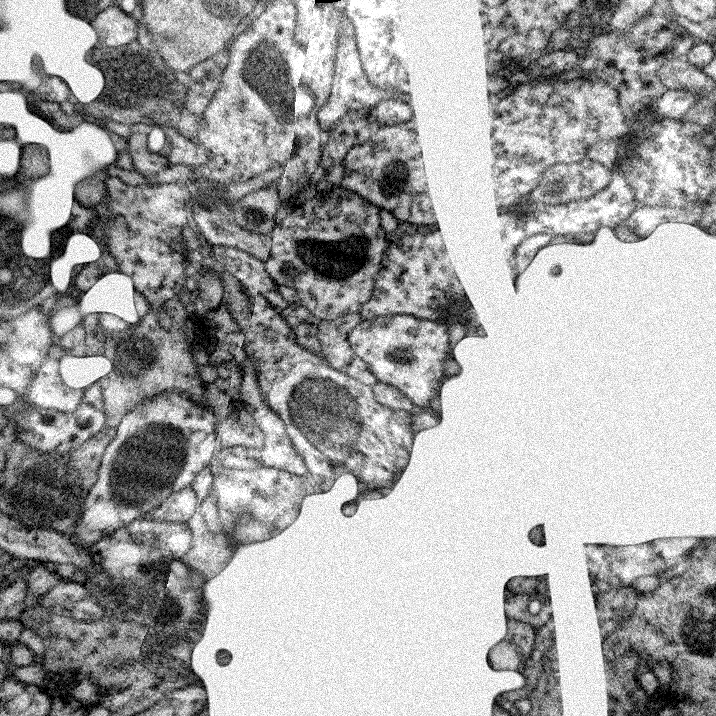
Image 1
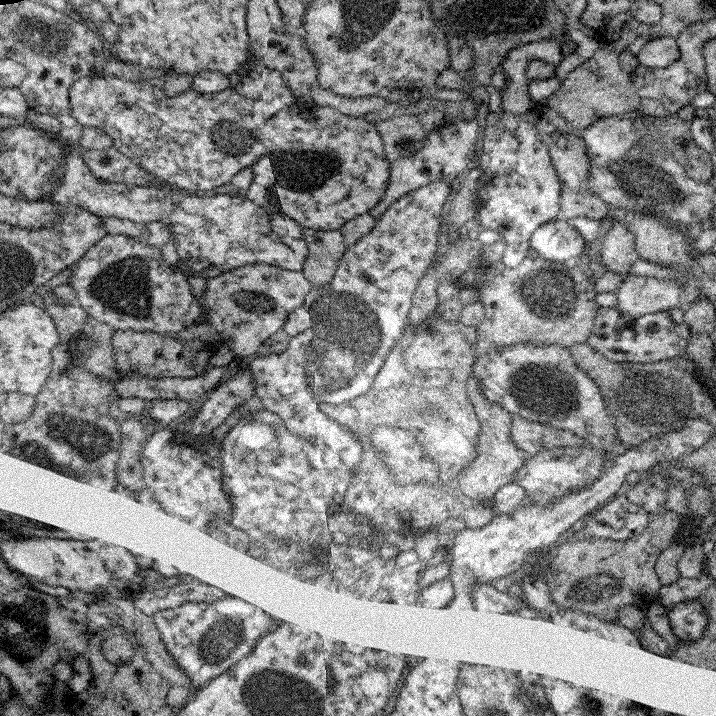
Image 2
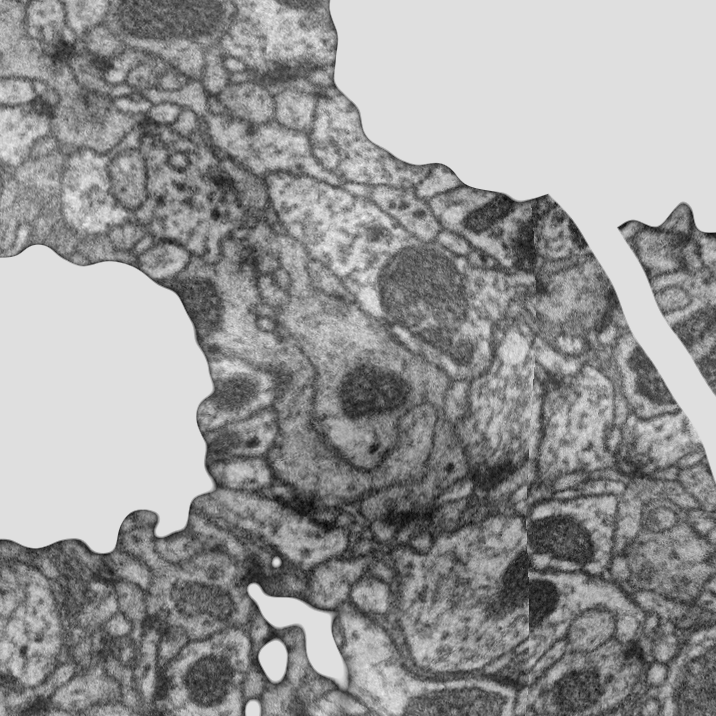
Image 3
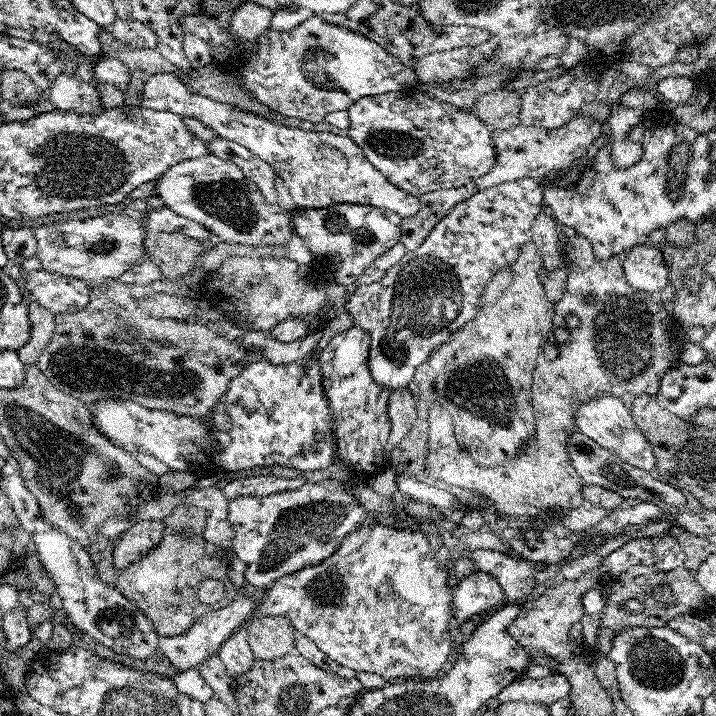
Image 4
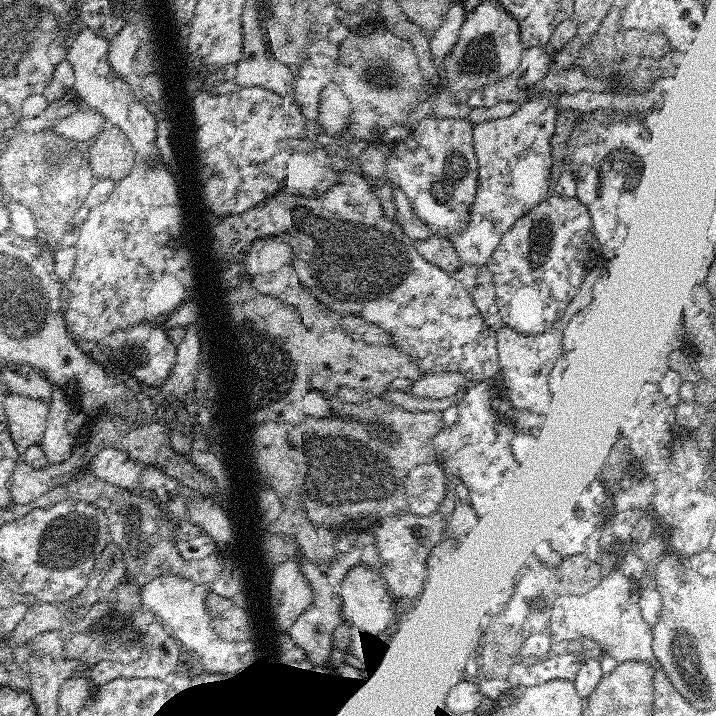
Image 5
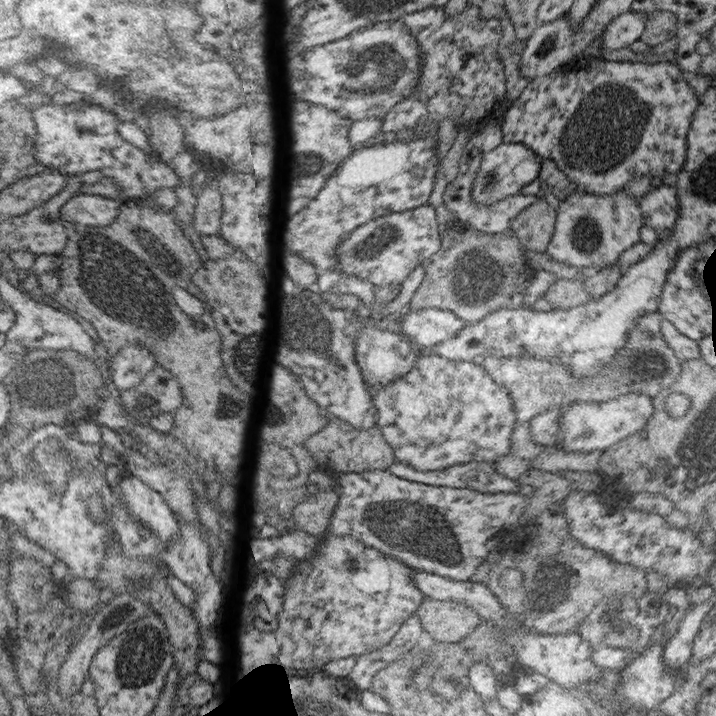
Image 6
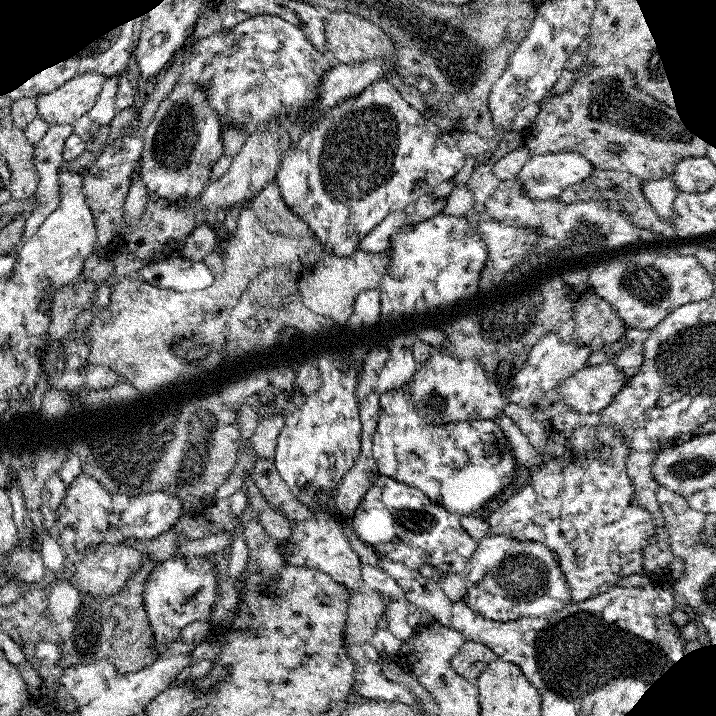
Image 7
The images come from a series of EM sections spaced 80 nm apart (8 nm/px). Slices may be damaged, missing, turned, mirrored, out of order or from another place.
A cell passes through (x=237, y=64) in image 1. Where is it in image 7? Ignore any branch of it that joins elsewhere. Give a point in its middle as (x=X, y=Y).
(x=426, y=657)

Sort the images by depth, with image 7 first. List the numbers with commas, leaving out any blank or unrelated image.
7, 6, 5, 4, 3, 2, 1

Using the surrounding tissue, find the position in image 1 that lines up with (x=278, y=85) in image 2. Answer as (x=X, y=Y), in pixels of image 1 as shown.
(x=345, y=165)

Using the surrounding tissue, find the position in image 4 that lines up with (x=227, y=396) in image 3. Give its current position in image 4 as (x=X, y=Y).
(x=604, y=428)

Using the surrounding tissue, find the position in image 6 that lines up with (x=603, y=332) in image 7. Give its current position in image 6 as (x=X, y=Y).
(x=534, y=212)

